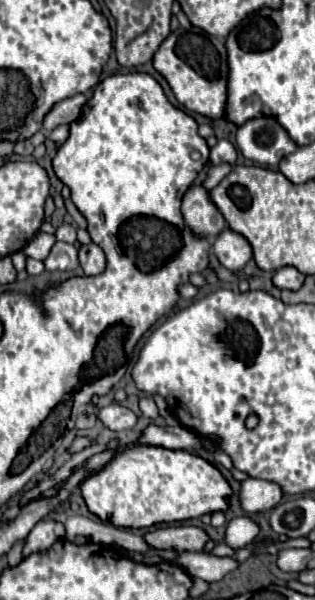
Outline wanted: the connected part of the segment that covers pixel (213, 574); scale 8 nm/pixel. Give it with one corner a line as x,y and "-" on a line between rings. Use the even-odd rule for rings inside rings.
184,551
176,563
180,567
184,567
192,577
204,579
208,583
220,581
226,573
230,573
232,569
238,567
238,563
230,557
220,559
220,557
214,557
214,555
194,553
194,551

